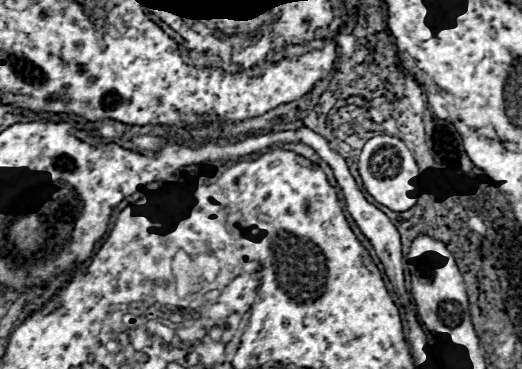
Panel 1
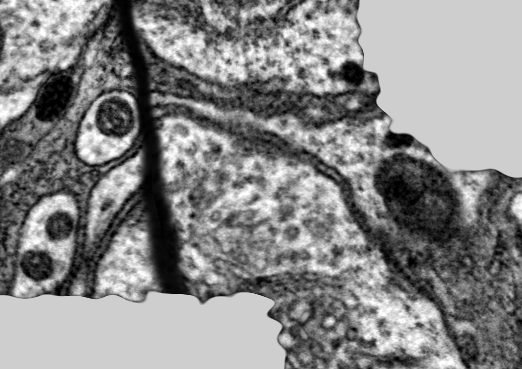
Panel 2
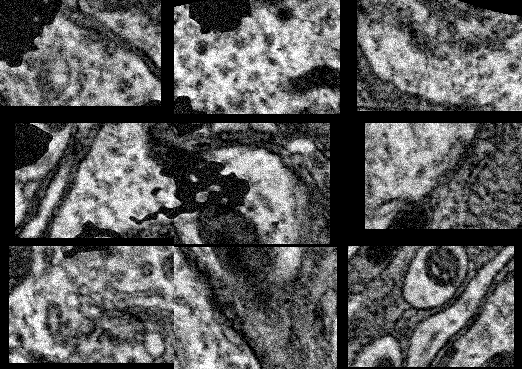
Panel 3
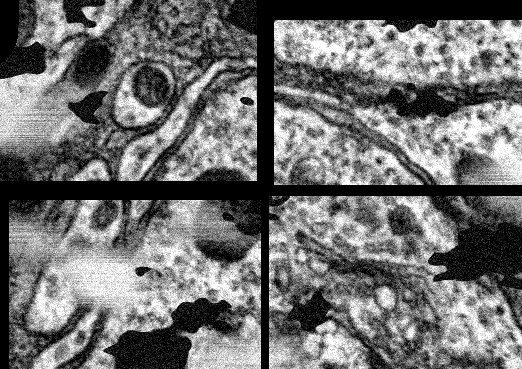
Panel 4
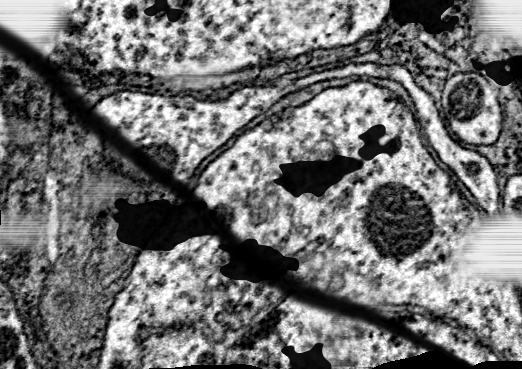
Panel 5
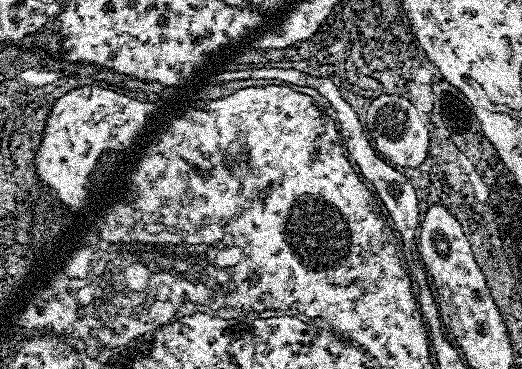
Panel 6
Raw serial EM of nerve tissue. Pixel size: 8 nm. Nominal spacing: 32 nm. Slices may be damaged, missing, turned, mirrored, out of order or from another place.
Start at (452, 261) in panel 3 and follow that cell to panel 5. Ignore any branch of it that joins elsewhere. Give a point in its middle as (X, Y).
(469, 104)

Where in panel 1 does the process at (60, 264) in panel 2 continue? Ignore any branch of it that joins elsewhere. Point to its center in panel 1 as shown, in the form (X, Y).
(441, 296)

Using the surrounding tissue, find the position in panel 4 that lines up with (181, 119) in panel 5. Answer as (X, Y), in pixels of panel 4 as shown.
(448, 129)

